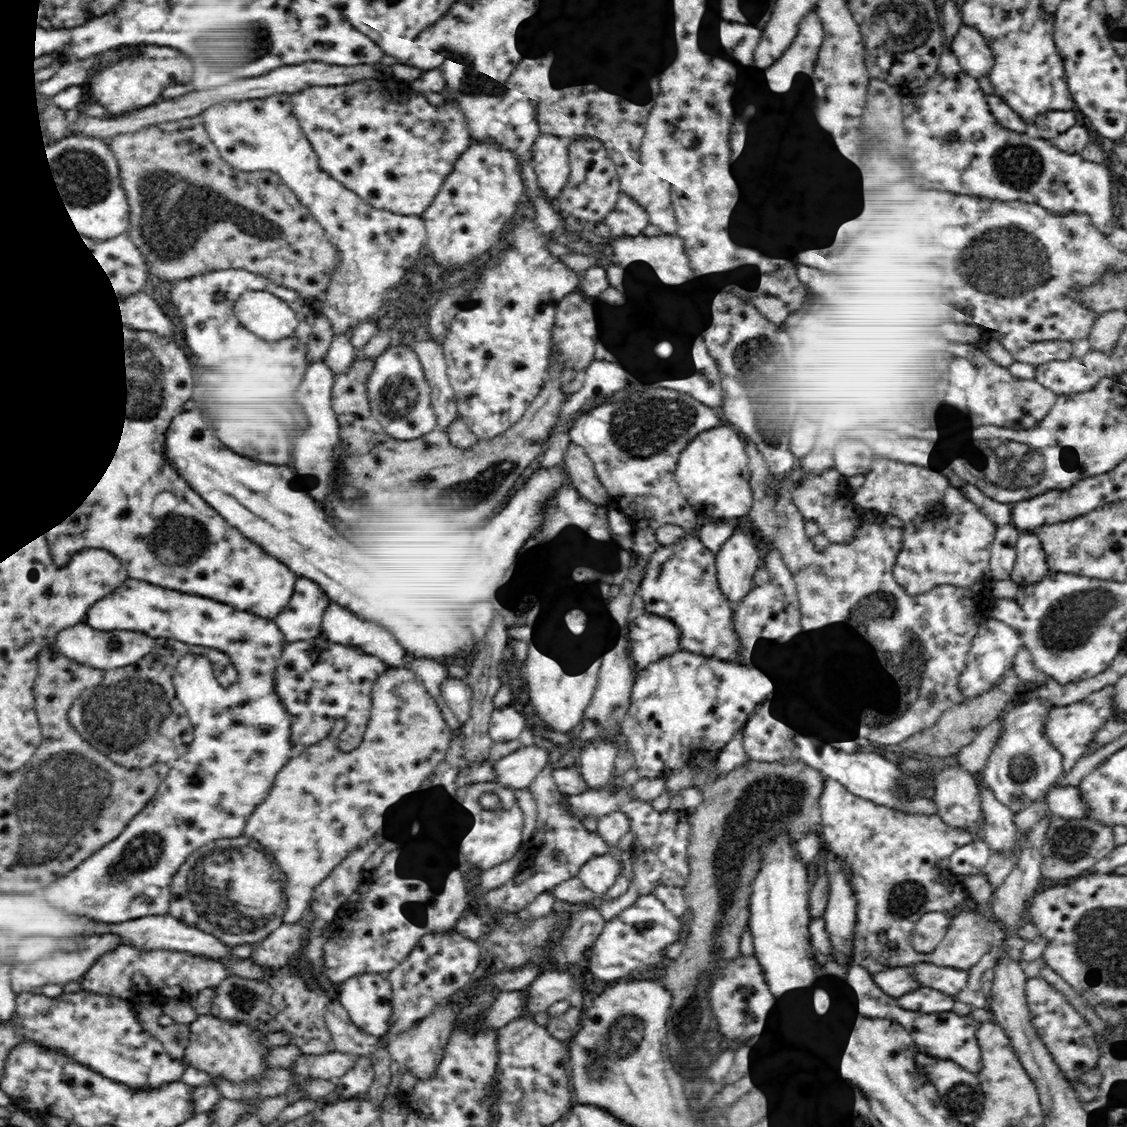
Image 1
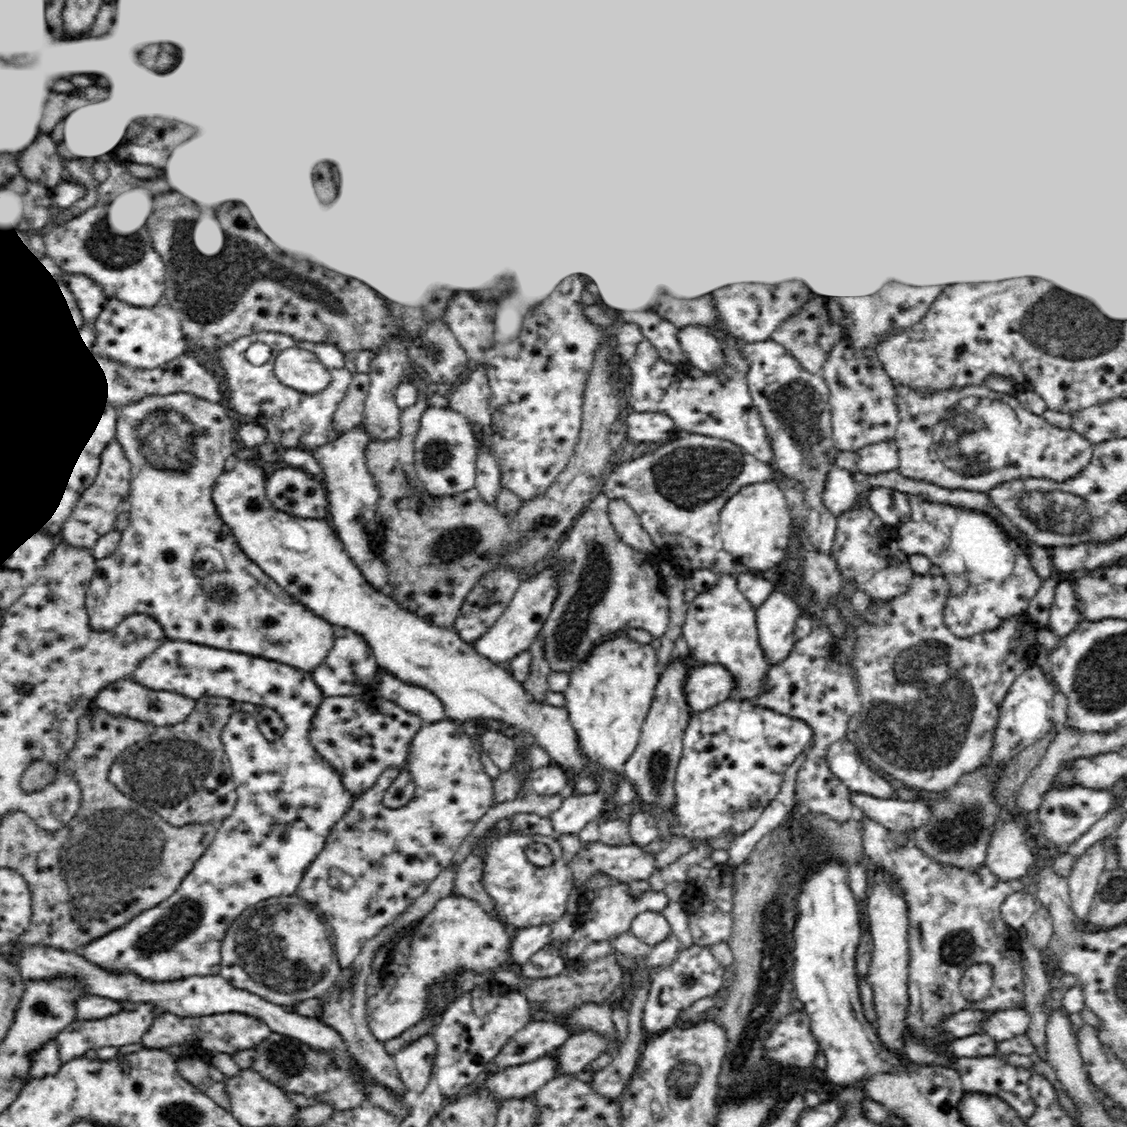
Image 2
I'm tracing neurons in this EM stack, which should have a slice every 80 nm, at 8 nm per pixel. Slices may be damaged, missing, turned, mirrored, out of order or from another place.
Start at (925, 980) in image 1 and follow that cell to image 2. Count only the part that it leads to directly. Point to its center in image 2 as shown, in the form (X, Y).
(1009, 1024)

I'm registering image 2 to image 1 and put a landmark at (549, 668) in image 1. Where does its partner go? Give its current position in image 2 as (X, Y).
(594, 718)

